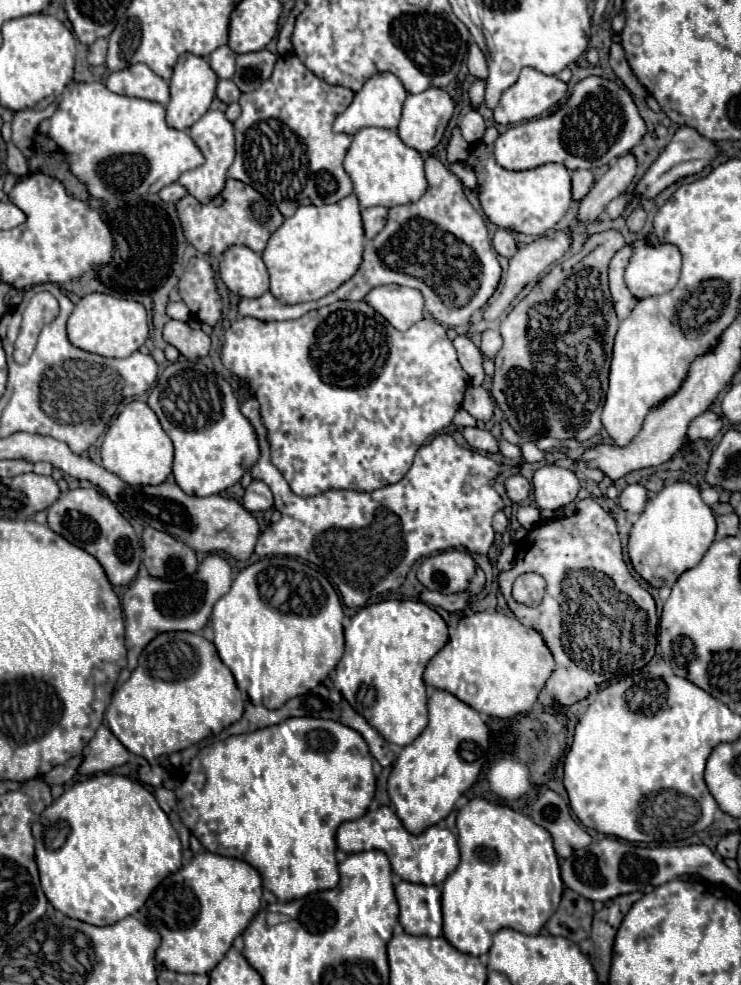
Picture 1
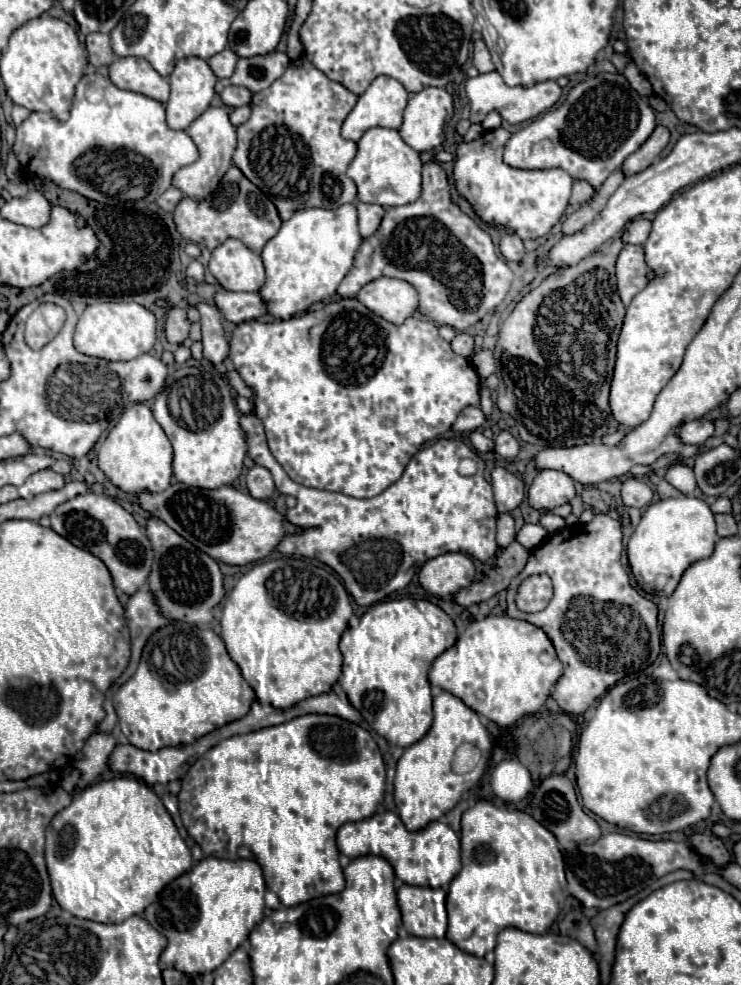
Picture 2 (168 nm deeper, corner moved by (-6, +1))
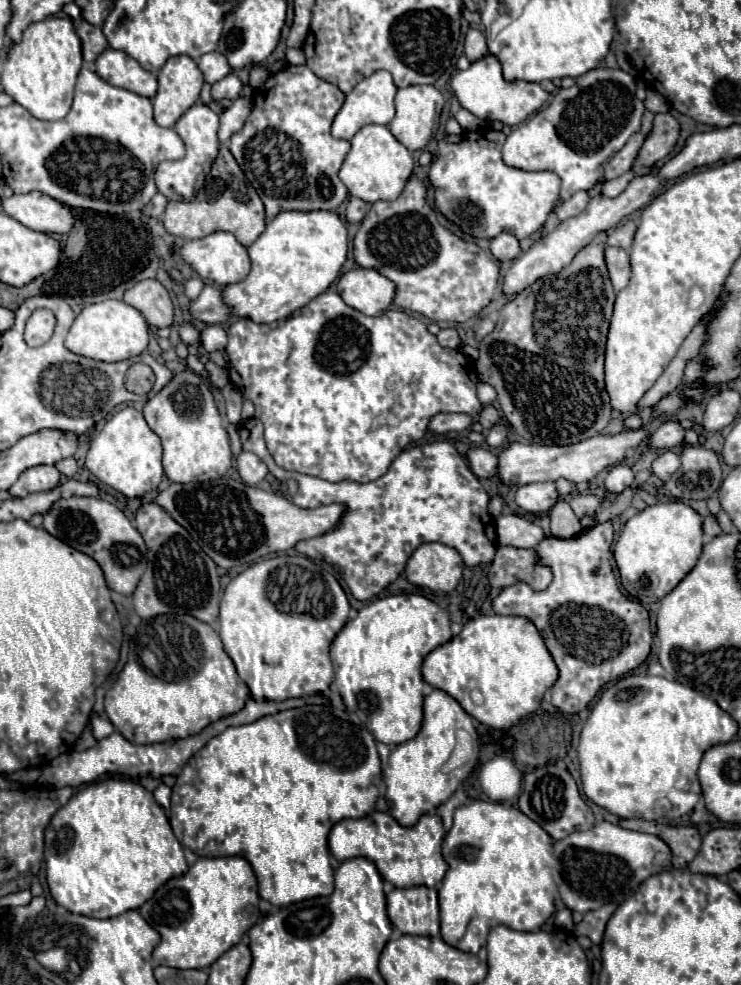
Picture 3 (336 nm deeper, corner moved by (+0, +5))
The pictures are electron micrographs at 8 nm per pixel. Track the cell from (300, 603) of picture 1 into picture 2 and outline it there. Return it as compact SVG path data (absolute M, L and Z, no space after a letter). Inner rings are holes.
M314 559L264 561L242 575L230 599L224 601L220 619L228 655L244 671L242 717L249 712L255 693L264 705L292 707L302 697L330 691L342 671L338 641L352 615L350 595L338 575Z

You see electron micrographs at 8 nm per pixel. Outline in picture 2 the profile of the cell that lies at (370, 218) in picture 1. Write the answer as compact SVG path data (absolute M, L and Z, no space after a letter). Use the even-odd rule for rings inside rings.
M356 203L358 209L358 225L360 225L360 235L370 237L382 223L384 217L384 207L382 205L368 205L368 203Z

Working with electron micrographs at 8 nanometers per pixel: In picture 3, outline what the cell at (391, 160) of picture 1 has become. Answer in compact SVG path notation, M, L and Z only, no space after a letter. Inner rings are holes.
M366 125L352 137L350 143L352 149L340 167L340 179L348 187L348 193L368 203L398 199L414 167L410 151L390 133L386 125Z

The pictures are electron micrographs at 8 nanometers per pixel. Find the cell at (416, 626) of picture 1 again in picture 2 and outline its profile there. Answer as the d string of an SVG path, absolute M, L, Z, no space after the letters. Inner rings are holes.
M403 598L386 603L376 603L358 617L353 615L349 628L340 637L340 651L344 657L342 674L333 688L326 693L334 693L344 705L352 705L366 723L382 735L388 743L398 747L408 747L422 739L432 724L432 695L428 683L428 669L432 661L456 643L454 621L436 605L424 599Z

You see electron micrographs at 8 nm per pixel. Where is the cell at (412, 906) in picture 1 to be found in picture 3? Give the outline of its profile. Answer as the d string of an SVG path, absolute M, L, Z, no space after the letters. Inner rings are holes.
M426 886L394 889L386 897L388 917L403 934L436 936L440 932L438 892Z

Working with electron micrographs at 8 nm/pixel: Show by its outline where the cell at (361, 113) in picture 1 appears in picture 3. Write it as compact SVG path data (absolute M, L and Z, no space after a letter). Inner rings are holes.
M376 71L374 75L366 77L346 95L346 101L332 123L332 135L338 139L350 141L364 125L370 125L370 123L388 125L396 113L394 111L394 97L396 97L396 85L394 85L392 75L388 71Z

